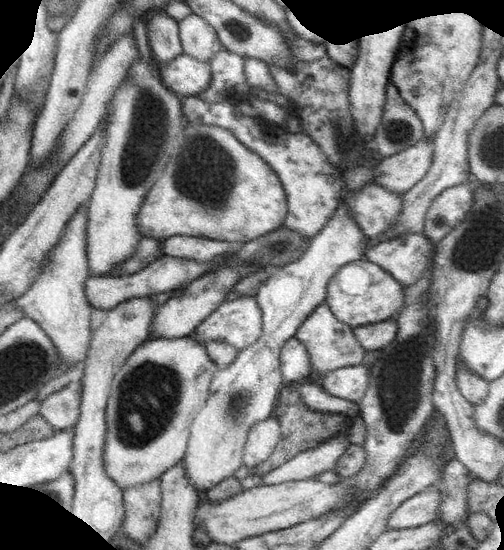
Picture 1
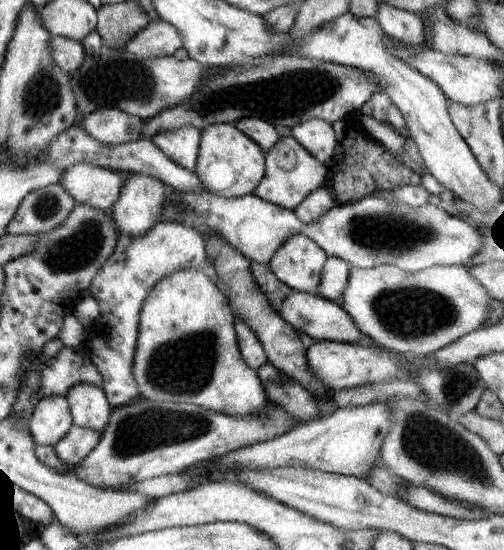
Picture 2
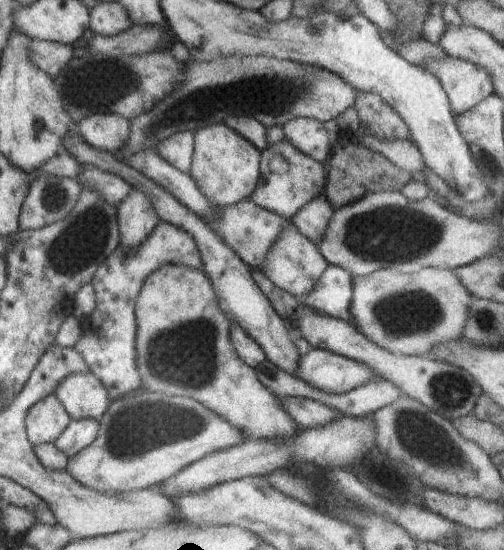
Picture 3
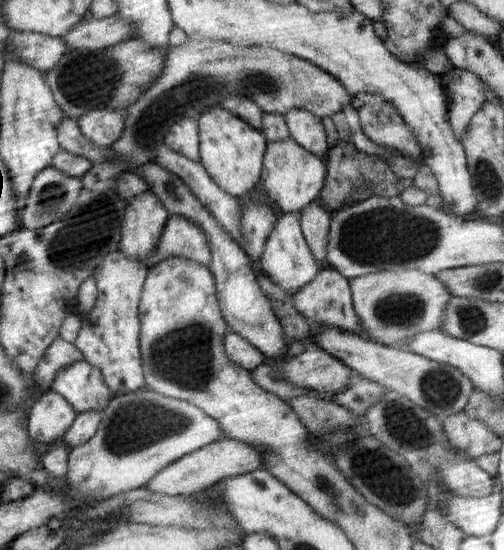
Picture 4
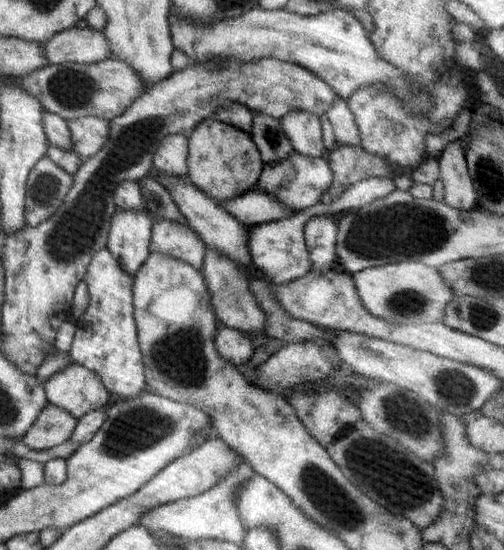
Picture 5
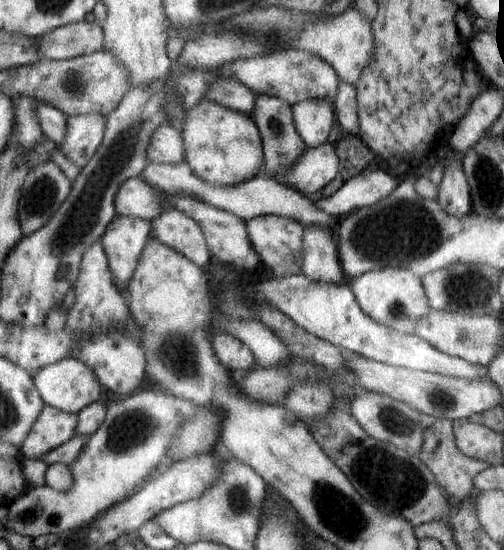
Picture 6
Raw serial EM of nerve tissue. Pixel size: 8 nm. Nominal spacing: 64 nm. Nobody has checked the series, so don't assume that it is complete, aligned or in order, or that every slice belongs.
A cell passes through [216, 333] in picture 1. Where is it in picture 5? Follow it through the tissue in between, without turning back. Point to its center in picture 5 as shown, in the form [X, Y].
[278, 253]

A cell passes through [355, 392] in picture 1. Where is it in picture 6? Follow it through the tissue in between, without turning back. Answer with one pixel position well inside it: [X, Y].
[314, 118]

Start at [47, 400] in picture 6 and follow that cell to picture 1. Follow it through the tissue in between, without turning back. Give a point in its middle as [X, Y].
[186, 75]

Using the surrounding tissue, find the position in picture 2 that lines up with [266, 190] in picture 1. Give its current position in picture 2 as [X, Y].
[168, 304]

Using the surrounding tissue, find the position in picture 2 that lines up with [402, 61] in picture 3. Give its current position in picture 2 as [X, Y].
[404, 62]

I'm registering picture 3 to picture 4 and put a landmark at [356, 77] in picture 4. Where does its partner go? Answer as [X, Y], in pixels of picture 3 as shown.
[354, 77]

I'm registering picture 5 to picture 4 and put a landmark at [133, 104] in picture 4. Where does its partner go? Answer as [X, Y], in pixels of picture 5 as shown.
[128, 118]

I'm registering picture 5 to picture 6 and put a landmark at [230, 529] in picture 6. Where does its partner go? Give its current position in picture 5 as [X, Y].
[226, 522]

